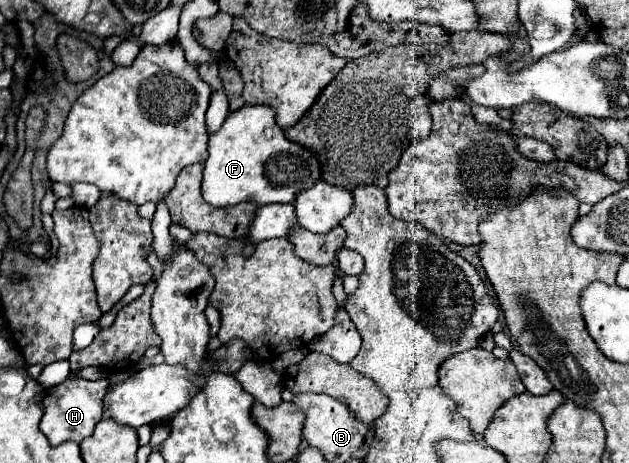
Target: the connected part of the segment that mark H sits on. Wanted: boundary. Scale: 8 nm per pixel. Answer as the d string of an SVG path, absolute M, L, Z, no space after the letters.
M70 373L68 379L56 387L50 387L44 395L44 415L40 421L40 429L46 435L50 445L60 445L64 441L82 441L88 435L92 435L96 423L102 419L104 415L104 407L102 407L102 399L106 395L108 389L108 379L100 379L100 381L88 381L82 379L78 373Z

